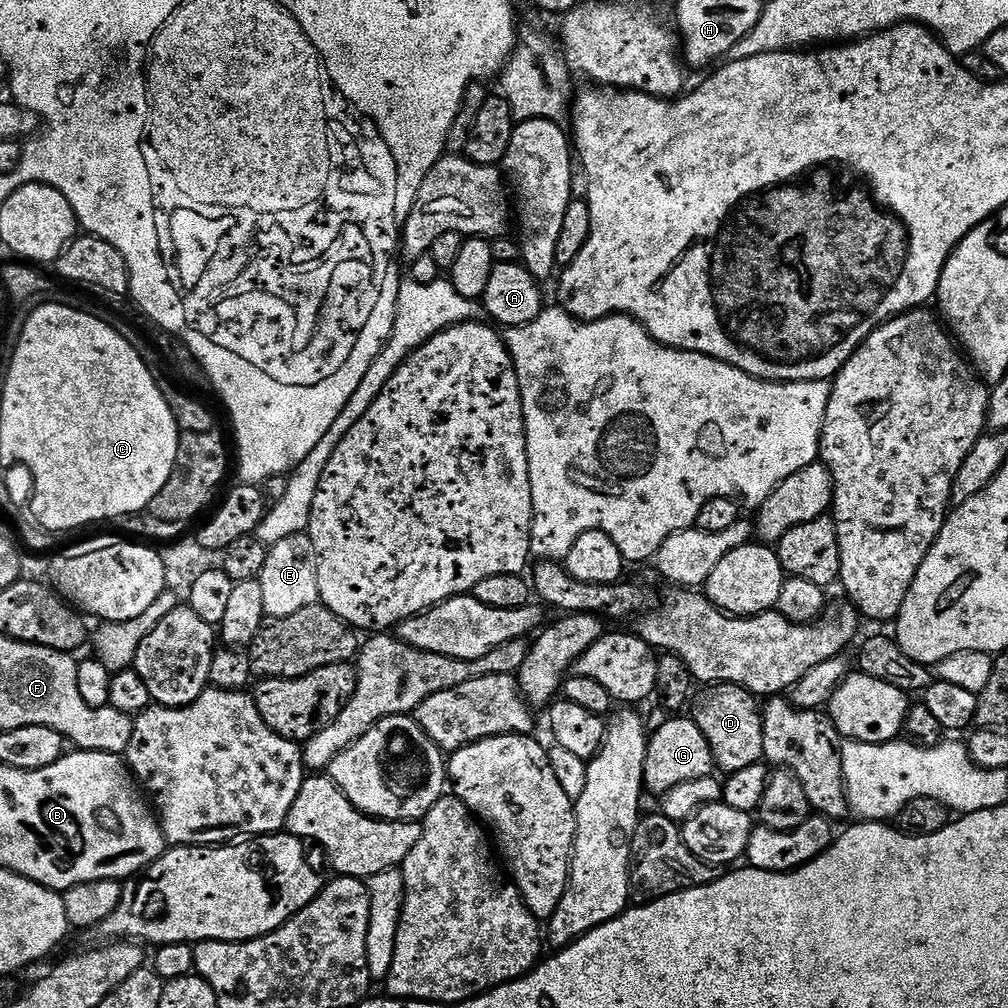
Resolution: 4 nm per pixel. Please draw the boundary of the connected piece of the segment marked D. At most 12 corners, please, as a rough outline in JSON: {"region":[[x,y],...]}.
{"region":[[737,684],[705,687],[691,719],[729,776],[761,763],[762,708]]}

